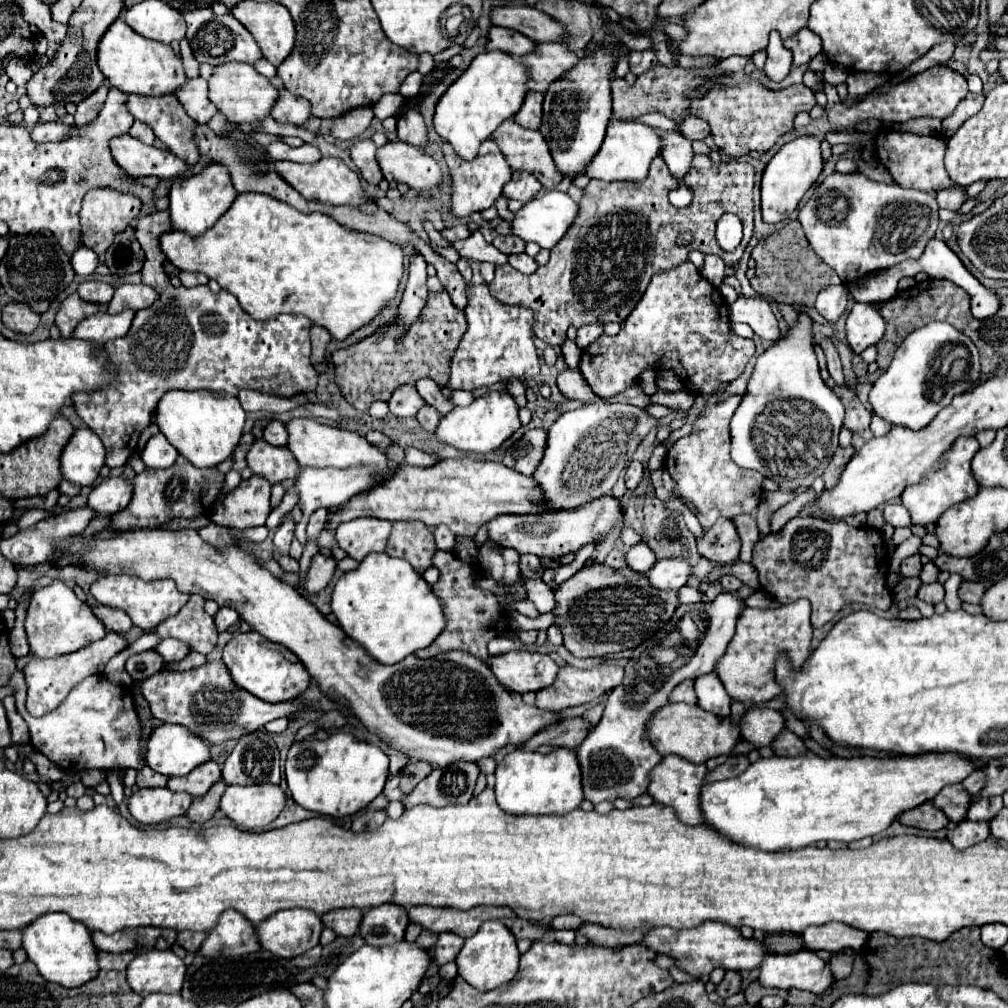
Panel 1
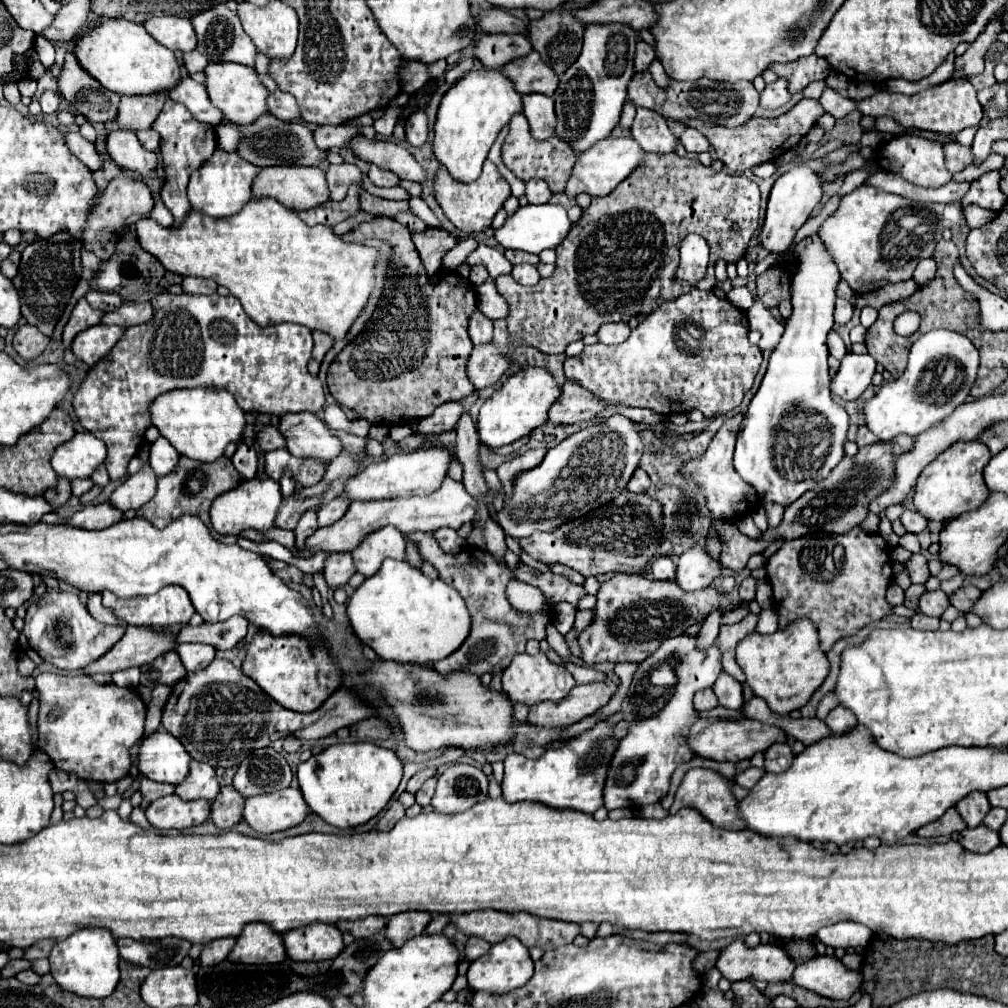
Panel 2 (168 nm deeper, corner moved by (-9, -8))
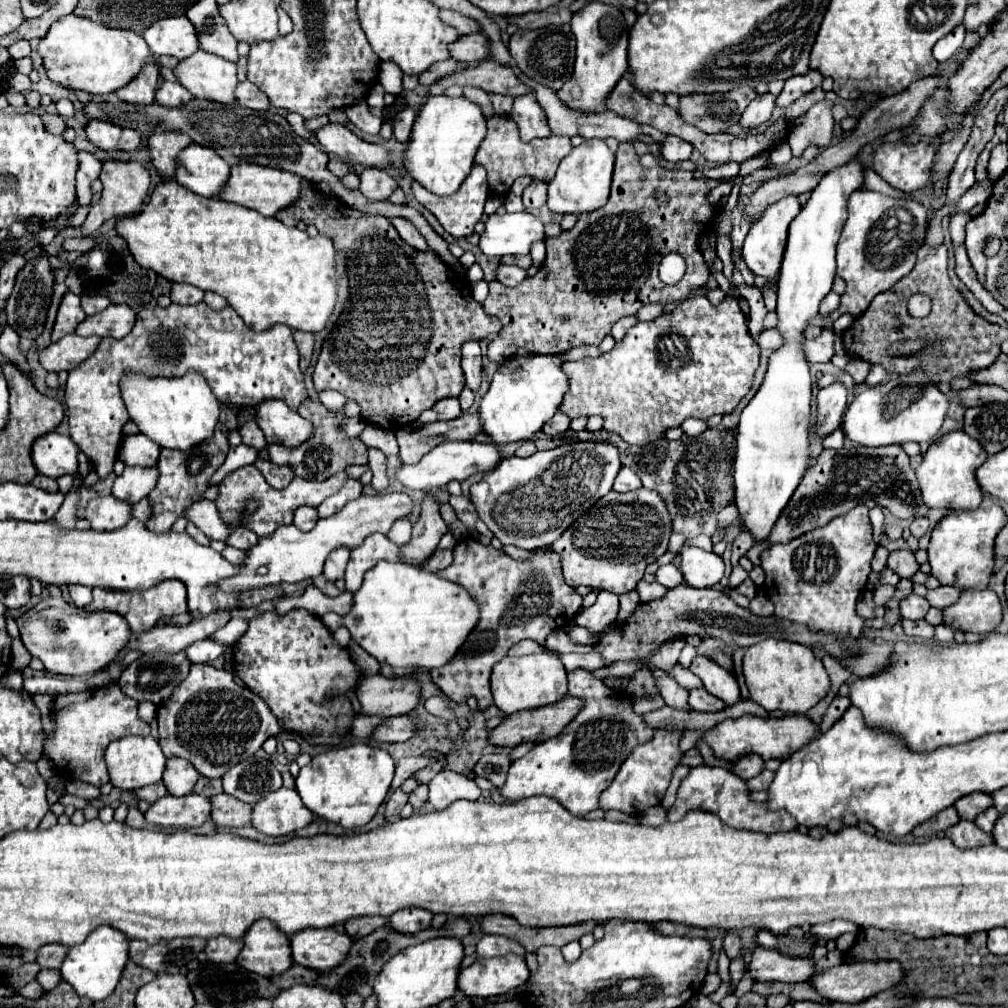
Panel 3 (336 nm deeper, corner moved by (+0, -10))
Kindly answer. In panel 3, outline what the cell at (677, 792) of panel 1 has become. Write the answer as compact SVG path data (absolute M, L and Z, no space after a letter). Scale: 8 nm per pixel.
M695 766L695 768L689 770L689 774L683 778L683 782L679 786L675 804L667 812L667 820L677 822L691 810L707 810L707 812L717 814L727 826L733 826L733 828L739 828L739 830L755 830L755 832L763 832L763 834L789 832L797 826L797 822L793 820L791 814L779 812L779 810L771 812L765 804L753 802L749 798L749 788L747 788L745 780L741 780L739 776L733 776L725 768Z

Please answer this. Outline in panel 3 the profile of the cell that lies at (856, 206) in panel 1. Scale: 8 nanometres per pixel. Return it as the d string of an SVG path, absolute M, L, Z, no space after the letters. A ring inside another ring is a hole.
M857 190L851 194L849 218L845 222L845 228L841 232L841 240L837 244L837 276L843 278L843 282L847 286L845 286L845 292L841 294L839 308L833 314L823 318L823 328L829 322L835 322L841 314L851 314L855 318L861 316L861 312L865 312L869 302L879 292L889 290L897 280L901 280L903 276L907 276L913 270L917 248L921 246L921 242L925 238L927 214L929 214L929 210L913 200L895 200L895 198L883 196L879 192L871 192L871 190ZM899 208L909 210L911 216L915 216L915 220L923 220L923 222L917 222L917 246L907 246L903 242L903 238L897 236L897 232L893 238L889 238L889 240L885 238L885 232L887 232L885 222Z

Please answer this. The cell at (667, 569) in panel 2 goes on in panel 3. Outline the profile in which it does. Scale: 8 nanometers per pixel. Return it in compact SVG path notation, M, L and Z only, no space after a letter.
M665 564L665 566L659 566L657 570L657 582L663 584L665 588L675 588L683 582L683 574L675 564Z

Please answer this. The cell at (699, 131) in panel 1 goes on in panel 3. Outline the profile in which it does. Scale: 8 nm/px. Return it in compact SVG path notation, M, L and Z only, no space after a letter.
M667 136L665 142L661 144L661 156L663 156L663 160L669 160L669 162L689 160L691 150L693 150L693 146L677 136Z

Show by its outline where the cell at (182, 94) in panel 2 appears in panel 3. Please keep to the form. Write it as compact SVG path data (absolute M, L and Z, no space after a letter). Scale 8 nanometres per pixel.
M163 82L161 88L155 92L155 102L161 106L181 106L187 104L189 98L189 90L183 88L179 82Z

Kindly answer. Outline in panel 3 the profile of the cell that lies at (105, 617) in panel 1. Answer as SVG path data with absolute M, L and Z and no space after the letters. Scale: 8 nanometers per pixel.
M69 584L69 594L77 608L85 608L91 600L91 588L81 586L81 584Z

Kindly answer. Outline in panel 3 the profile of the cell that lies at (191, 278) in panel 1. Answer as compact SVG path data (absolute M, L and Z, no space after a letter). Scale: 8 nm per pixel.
M173 284L173 290L171 290L171 300L175 304L199 304L203 302L203 290L195 288L195 286L189 286L189 284Z

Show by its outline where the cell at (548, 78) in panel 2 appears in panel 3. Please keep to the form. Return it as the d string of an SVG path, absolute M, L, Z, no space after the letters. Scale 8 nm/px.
M483 60L477 66L467 66L463 72L455 72L447 80L439 82L439 86L443 90L453 84L475 86L485 92L507 94L513 98L529 92L529 88L525 88L525 84L521 84L521 80L517 80L517 76L513 74L511 68L493 64L493 60Z

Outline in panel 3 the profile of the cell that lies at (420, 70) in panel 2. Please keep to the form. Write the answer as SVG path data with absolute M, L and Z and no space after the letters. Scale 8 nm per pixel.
M383 62L381 64L379 82L385 88L385 92L395 94L395 96L401 94L401 90L403 90L401 78L403 78L403 72L401 72L401 68L397 68L397 64L393 64L393 62Z

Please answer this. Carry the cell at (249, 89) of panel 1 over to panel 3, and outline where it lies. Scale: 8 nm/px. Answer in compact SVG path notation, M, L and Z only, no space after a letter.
M197 50L193 56L181 60L173 74L177 76L177 82L197 98L221 104L235 102L233 88L239 84L235 64L221 56Z

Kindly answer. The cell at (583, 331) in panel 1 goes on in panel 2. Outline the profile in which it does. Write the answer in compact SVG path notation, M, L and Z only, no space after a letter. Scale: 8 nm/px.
M618 322L618 324L606 324L602 326L596 336L598 336L598 342L602 344L620 344L628 338L630 334L630 328L626 322Z

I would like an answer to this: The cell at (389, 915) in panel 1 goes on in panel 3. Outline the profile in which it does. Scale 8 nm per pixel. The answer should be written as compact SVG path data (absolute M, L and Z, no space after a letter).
M403 908L391 914L389 926L397 932L417 934L419 930L429 928L431 920L433 920L433 912L425 912L423 908Z

